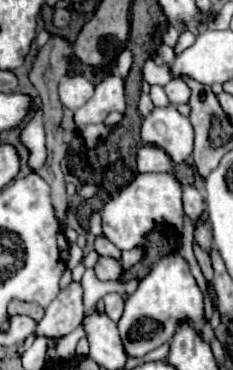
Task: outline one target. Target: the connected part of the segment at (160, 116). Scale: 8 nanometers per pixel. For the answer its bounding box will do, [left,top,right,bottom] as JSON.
[142,106,194,162]

